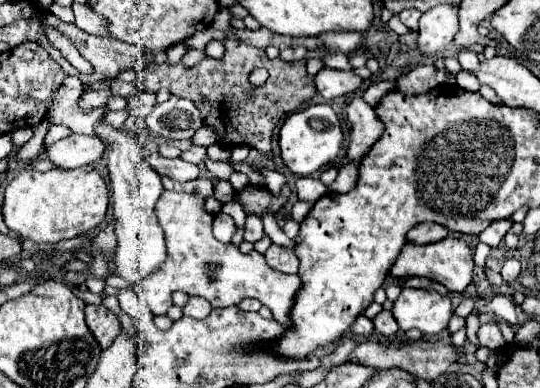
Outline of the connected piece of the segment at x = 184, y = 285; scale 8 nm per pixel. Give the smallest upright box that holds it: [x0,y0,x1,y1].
[133,191,302,327]

